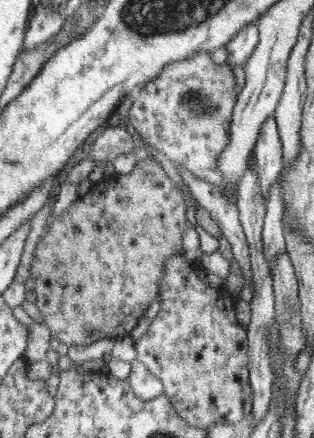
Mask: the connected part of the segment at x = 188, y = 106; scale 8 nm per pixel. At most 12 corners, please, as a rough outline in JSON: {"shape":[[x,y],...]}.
{"shape":[[209,52],[136,91],[126,124],[225,190],[238,102]]}

